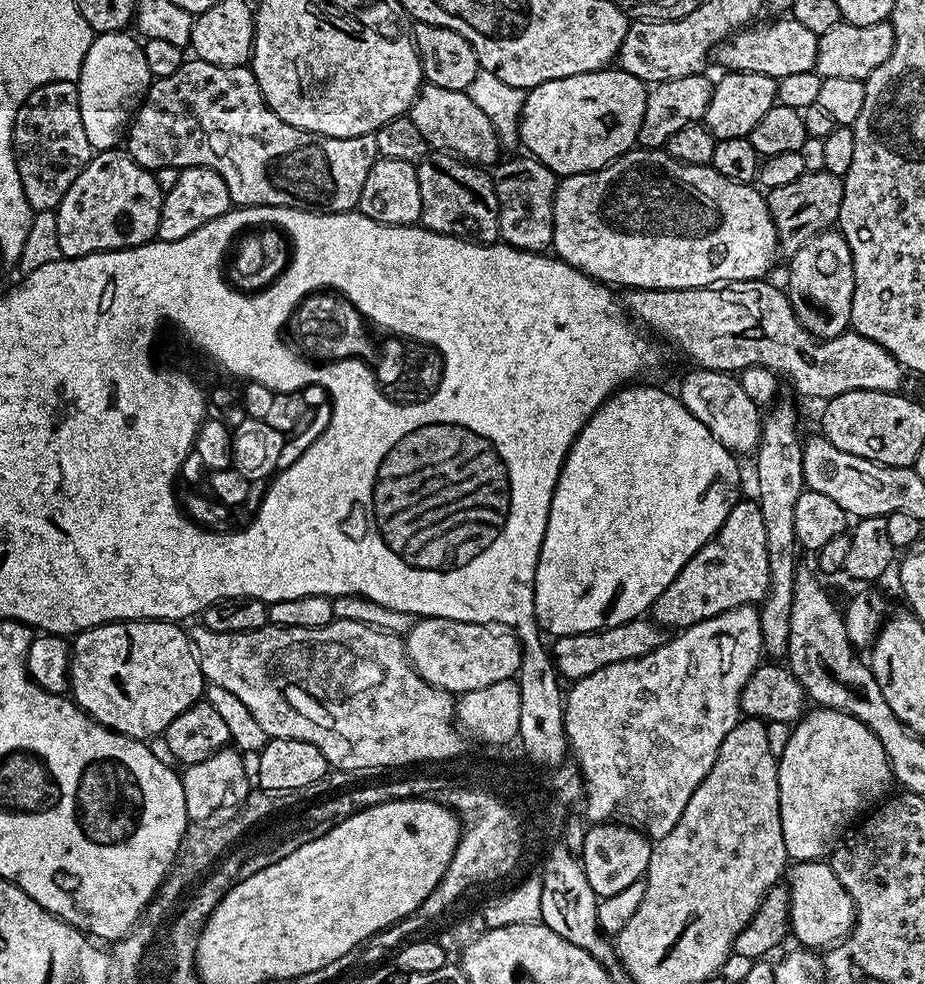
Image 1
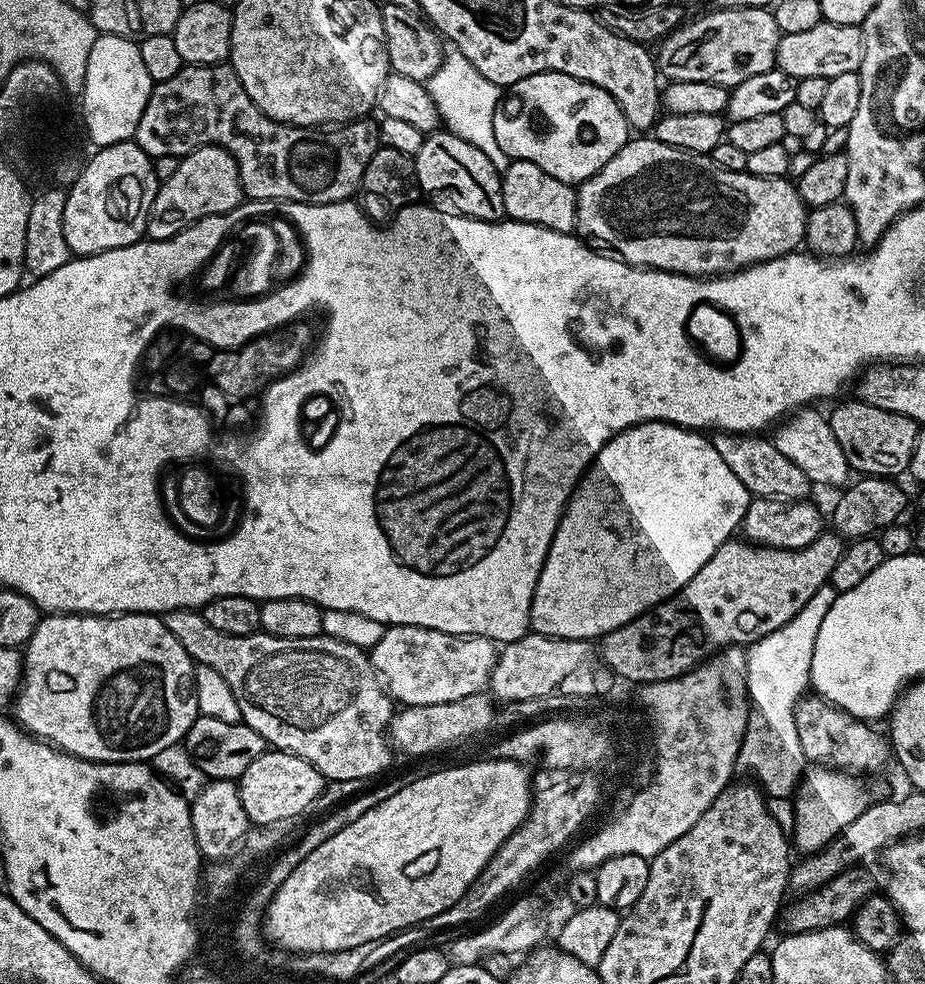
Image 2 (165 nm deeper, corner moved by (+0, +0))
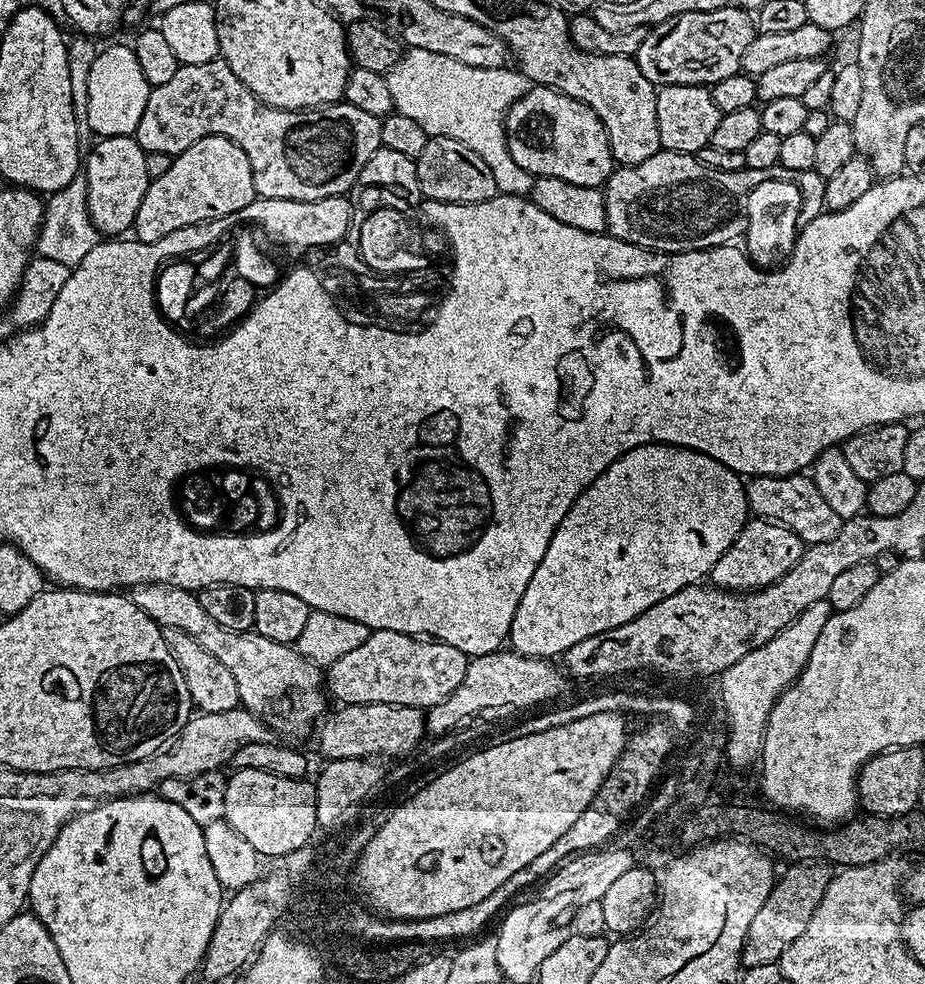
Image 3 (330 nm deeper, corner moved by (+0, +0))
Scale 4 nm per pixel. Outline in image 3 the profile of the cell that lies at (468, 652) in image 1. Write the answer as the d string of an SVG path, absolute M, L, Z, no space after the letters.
M394 630L369 631L362 646L342 654L330 666L332 692L341 705L393 704L427 710L438 706L466 678L469 656L441 640L402 634Z

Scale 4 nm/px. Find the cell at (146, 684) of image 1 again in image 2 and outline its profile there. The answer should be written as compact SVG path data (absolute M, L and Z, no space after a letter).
M126 612L110 616L89 616L87 614L48 614L37 624L34 634L23 649L23 679L14 697L14 719L25 732L46 744L59 748L83 760L93 760L103 764L139 764L150 762L154 754L166 750L166 746L181 743L190 726L196 721L198 709L194 695L194 661L188 651L166 630L163 619L156 614Z

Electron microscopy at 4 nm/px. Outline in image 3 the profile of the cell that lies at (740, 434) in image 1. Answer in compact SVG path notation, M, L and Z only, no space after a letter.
M811 475L756 476L745 485L745 492L749 511L753 515L780 523L795 532L805 546L826 542L838 534L842 521L823 500L822 494L818 494L818 486L814 486Z

